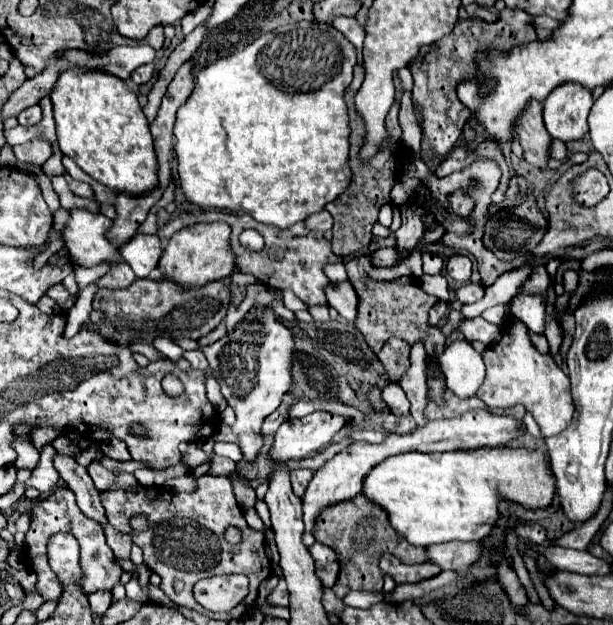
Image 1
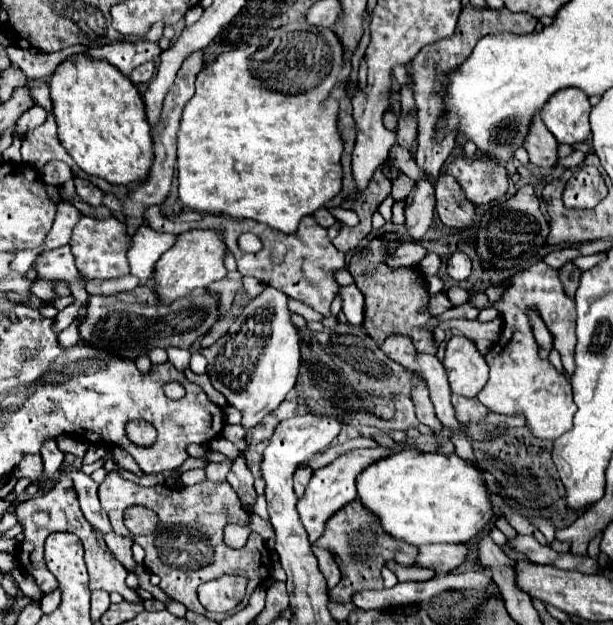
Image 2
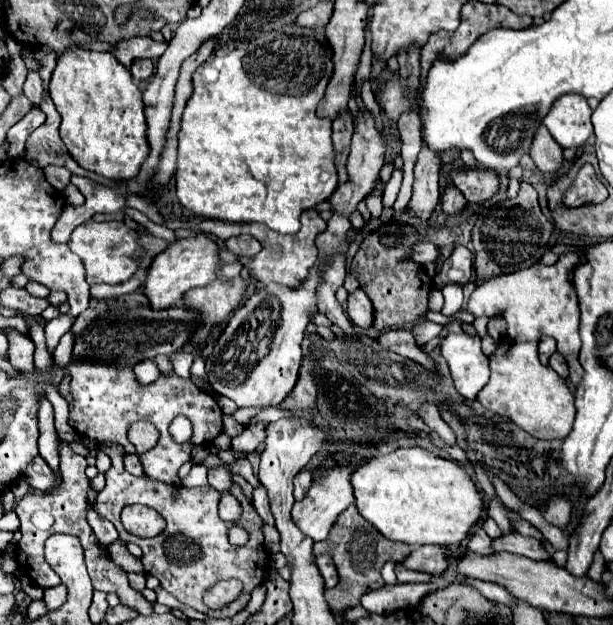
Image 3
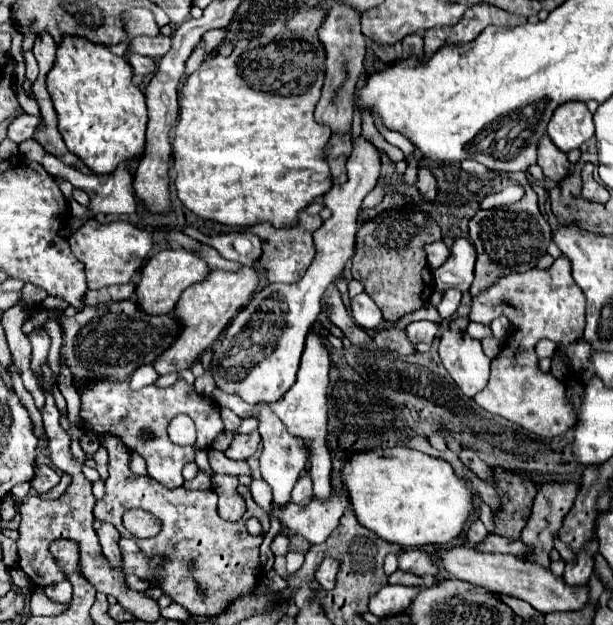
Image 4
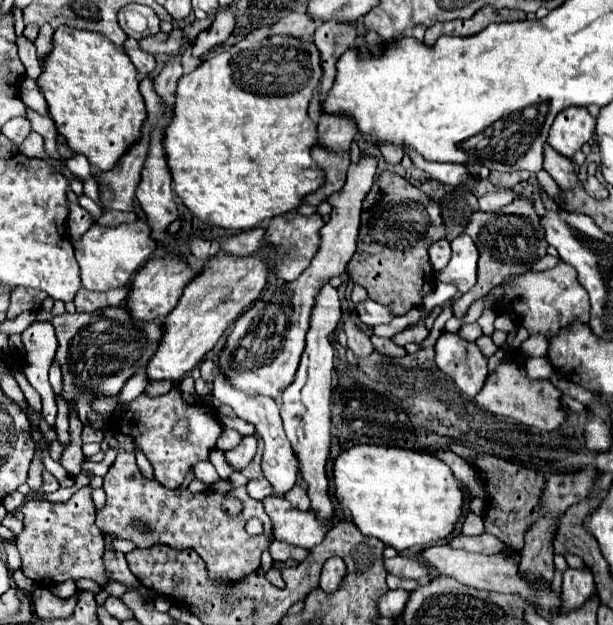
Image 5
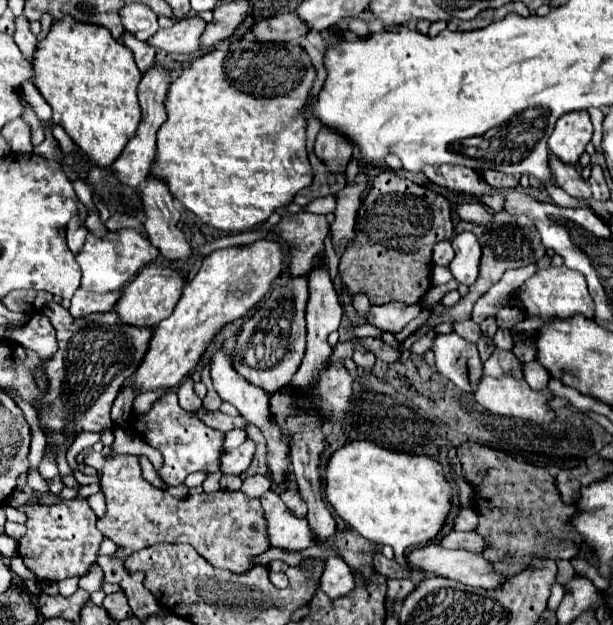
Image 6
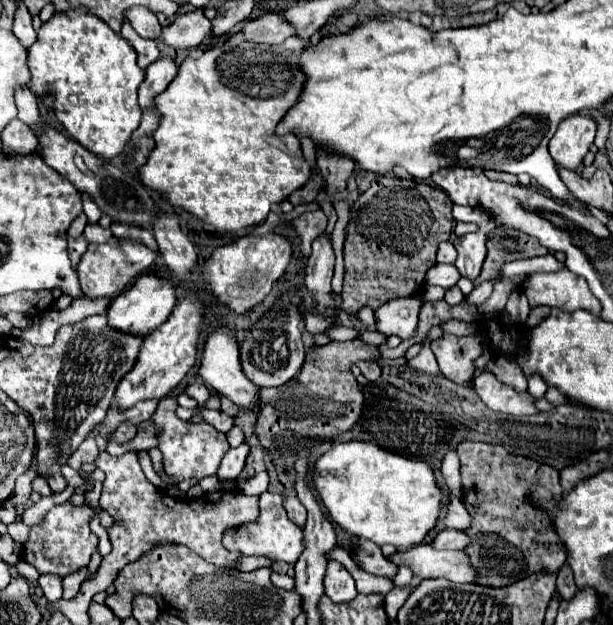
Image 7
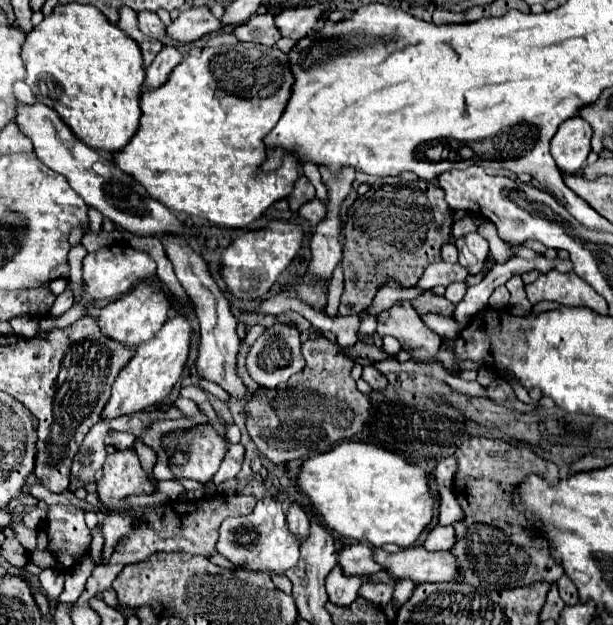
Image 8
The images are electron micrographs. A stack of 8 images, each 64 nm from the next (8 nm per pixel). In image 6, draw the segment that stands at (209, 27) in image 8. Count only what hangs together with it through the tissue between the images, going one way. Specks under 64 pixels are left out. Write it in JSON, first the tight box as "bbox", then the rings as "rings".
{"bbox":[148,14,206,54],"rings":[[[194,14],[174,22],[172,28],[158,30],[152,40],[148,40],[154,48],[164,52],[178,52],[178,54],[194,54],[198,52],[200,38],[206,30],[206,22]]]}

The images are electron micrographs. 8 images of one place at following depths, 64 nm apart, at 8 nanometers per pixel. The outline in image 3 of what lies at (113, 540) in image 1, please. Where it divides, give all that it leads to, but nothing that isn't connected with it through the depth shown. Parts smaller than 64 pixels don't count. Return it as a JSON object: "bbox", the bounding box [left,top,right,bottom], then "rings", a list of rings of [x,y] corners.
{"bbox":[110,540,144,574],"rings":[[[116,540],[116,542],[110,546],[110,556],[112,556],[112,560],[114,560],[124,572],[140,572],[140,574],[144,572],[144,566],[142,566],[140,558],[132,556],[132,554],[126,550],[126,546],[124,546],[122,540]]]}

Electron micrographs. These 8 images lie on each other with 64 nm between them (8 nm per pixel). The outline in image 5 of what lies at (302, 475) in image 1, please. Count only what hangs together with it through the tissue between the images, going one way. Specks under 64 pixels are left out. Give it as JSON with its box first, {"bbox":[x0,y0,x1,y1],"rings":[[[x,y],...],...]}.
{"bbox":[284,480,308,510],"rings":[[[300,480],[292,490],[288,490],[286,494],[284,494],[284,498],[292,504],[292,506],[296,506],[298,510],[308,510],[308,496],[306,496],[306,492],[304,492],[304,482]]]}

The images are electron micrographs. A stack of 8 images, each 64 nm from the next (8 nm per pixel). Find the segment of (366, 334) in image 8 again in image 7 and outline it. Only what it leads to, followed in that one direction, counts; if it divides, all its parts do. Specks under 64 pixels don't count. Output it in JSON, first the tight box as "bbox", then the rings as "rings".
{"bbox":[358,306,374,330],"rings":[[[368,306],[360,308],[358,320],[360,320],[360,324],[362,324],[366,330],[374,330],[374,310],[372,310],[372,308],[368,308]]]}

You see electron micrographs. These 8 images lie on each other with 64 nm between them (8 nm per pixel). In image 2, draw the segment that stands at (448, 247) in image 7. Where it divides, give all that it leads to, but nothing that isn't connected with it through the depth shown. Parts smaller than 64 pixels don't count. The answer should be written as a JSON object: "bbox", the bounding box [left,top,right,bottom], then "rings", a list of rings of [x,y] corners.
{"bbox":[388,240,428,266],"rings":[[[406,240],[396,252],[394,252],[394,256],[392,256],[392,260],[388,260],[392,266],[418,266],[422,260],[424,260],[424,256],[428,254],[428,250],[420,244],[420,242],[416,242],[416,240]]]}

